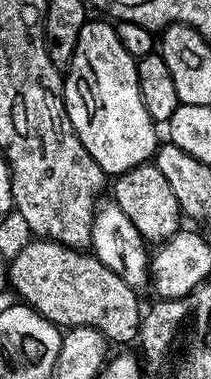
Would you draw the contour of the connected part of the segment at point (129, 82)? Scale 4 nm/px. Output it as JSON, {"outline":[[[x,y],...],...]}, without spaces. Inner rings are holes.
{"outline":[[[88,19],[78,34],[72,61],[64,76],[64,105],[72,128],[90,158],[98,162],[105,174],[112,174],[145,163],[158,144],[148,140],[148,131],[154,128],[154,122],[140,97],[136,61],[126,54],[122,42],[118,42],[116,24],[104,20]],[[108,132],[112,135],[109,140]]]}

